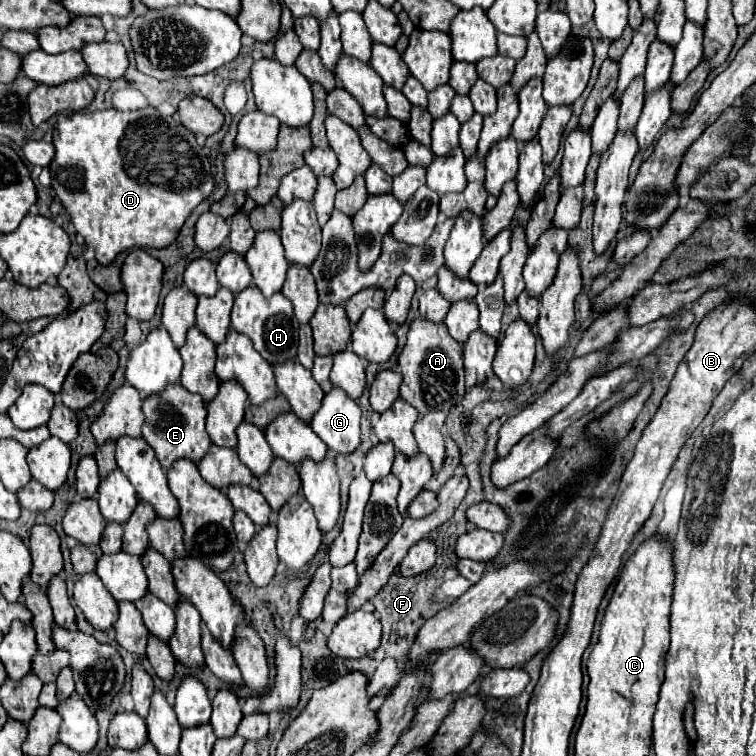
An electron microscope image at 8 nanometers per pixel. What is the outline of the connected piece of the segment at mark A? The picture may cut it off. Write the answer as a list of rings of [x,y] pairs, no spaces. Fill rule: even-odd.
[[[415,319],[409,329],[409,339],[399,355],[399,367],[403,373],[401,397],[413,405],[419,413],[449,409],[455,399],[463,399],[465,373],[463,373],[463,347],[447,333],[445,323],[431,323],[427,319]]]

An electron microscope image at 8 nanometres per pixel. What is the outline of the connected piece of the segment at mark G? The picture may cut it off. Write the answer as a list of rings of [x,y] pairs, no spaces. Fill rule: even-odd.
[[[341,389],[325,393],[321,409],[311,421],[311,429],[339,455],[349,455],[361,445],[361,409]]]

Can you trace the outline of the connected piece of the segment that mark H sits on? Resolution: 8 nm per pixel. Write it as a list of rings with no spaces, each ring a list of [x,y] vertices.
[[[247,287],[235,297],[235,305],[231,311],[231,327],[243,335],[247,335],[259,355],[271,363],[285,363],[291,359],[297,359],[297,349],[299,349],[299,323],[295,319],[293,307],[289,299],[283,297],[283,293],[273,295],[271,299],[265,299],[257,287]]]

